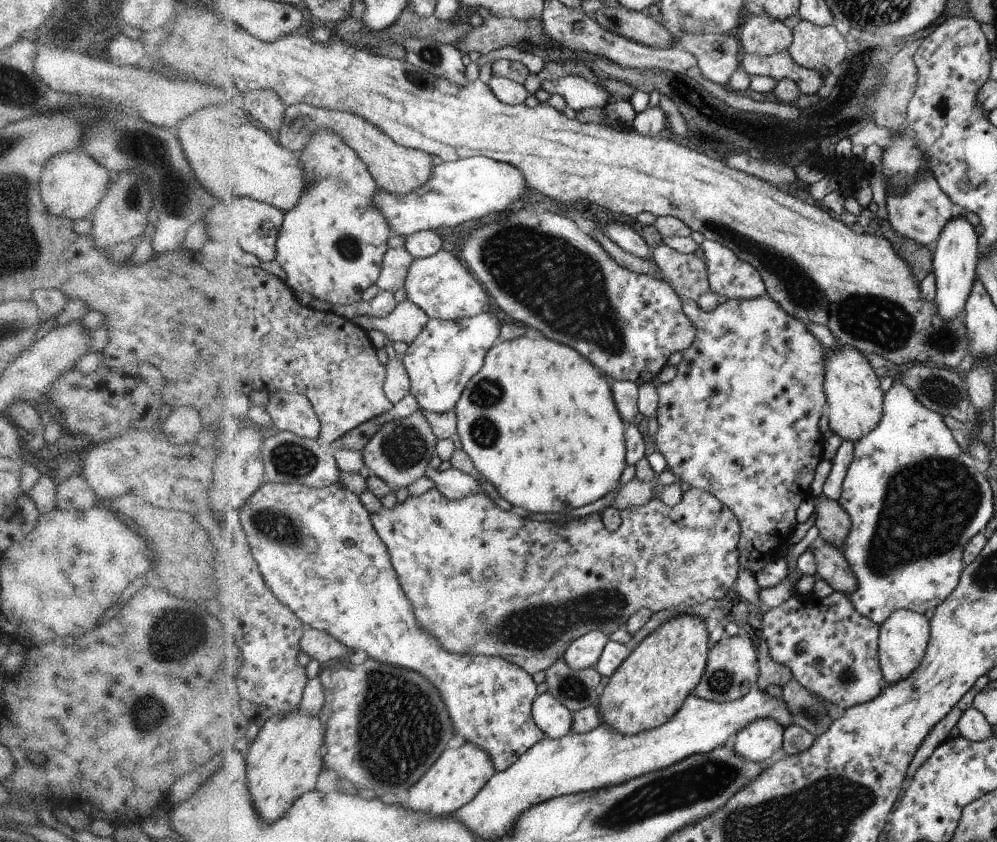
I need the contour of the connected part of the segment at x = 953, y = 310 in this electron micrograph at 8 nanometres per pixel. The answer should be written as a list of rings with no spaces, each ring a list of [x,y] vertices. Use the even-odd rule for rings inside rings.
[[[960,208],[954,209],[952,219],[946,223],[933,247],[933,272],[936,276],[933,300],[940,306],[940,316],[944,316],[944,320],[961,316],[978,278],[980,236],[978,228],[967,220],[965,213]]]

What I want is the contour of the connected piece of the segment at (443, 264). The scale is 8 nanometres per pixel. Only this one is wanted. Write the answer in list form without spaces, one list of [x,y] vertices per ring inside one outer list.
[[[446,249],[436,256],[415,259],[405,288],[408,298],[424,308],[432,318],[458,321],[478,316],[488,307],[487,287],[472,274],[460,253],[456,256]]]

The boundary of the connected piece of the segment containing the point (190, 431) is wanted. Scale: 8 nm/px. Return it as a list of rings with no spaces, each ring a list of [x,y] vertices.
[[[182,406],[173,409],[166,420],[160,425],[164,436],[174,446],[182,446],[193,442],[202,428],[202,418],[196,408]]]

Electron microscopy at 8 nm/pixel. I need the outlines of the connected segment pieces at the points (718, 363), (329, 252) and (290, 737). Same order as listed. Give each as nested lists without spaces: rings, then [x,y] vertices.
[[[762,294],[754,299],[727,299],[710,312],[704,311],[698,306],[698,303],[692,302],[692,300],[683,302],[683,308],[695,323],[695,340],[690,347],[682,351],[682,360],[677,365],[678,370],[676,370],[676,376],[672,382],[662,384],[657,377],[649,382],[654,385],[658,398],[660,398],[657,413],[659,429],[658,434],[654,437],[656,446],[658,452],[666,459],[667,470],[674,473],[678,478],[678,483],[687,482],[691,487],[712,493],[739,517],[740,524],[743,525],[742,565],[756,578],[768,563],[776,558],[781,558],[776,555],[777,548],[784,545],[791,546],[788,539],[799,525],[796,518],[797,510],[802,503],[812,497],[811,485],[814,470],[824,456],[824,436],[820,434],[818,424],[820,424],[820,418],[822,418],[822,412],[826,406],[825,383],[828,374],[828,350],[803,322],[788,316],[788,313],[784,312],[784,309],[780,308],[780,305],[768,294]]]
[[[320,128],[312,142],[300,154],[312,182],[308,186],[308,194],[304,194],[300,204],[286,216],[278,240],[276,261],[288,275],[288,286],[296,292],[306,291],[324,302],[342,306],[360,302],[364,292],[376,286],[378,278],[382,278],[388,250],[392,248],[392,224],[388,222],[388,216],[374,208],[376,192],[384,190],[384,186],[376,180],[376,176],[372,176],[372,170],[368,168],[368,162],[362,154],[352,148],[348,140],[344,140],[343,134],[336,132],[336,128]]]
[[[300,708],[286,716],[274,716],[256,731],[256,740],[248,751],[248,778],[250,792],[264,812],[264,820],[278,822],[290,808],[308,792],[318,788],[320,774],[327,768],[325,750],[328,726],[321,714],[305,715]]]

